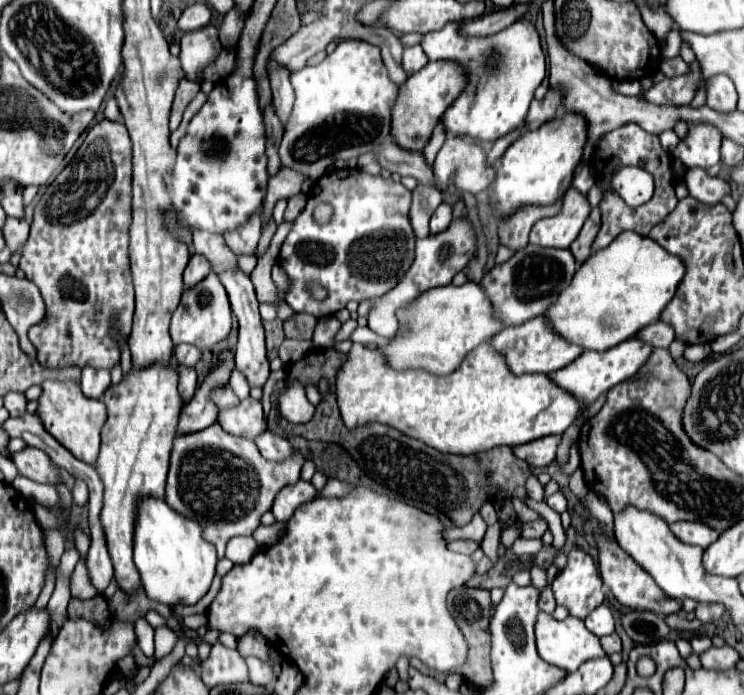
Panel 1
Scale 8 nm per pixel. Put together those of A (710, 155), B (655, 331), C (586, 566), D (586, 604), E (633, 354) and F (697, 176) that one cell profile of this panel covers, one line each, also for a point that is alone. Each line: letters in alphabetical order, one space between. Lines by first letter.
A
B
C D
E
F

